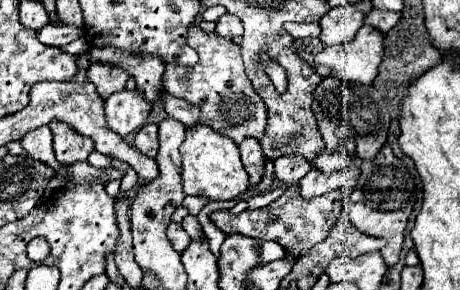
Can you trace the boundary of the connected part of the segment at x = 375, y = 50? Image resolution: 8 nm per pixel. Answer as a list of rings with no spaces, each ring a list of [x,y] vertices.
[[[362,26],[352,42],[326,46],[316,58],[316,64],[332,68],[332,76],[370,86],[378,76],[378,66],[384,56],[384,34],[378,28]]]

